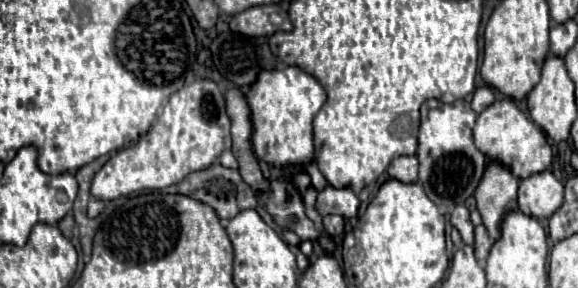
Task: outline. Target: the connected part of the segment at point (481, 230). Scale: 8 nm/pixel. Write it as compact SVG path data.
M478 225L478 227L474 229L474 255L476 255L476 259L478 259L480 263L486 261L486 257L488 257L488 253L490 253L490 247L492 247L492 245L494 245L494 239L490 239L486 227L484 227L484 225Z

